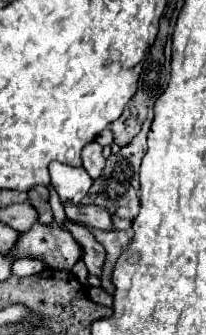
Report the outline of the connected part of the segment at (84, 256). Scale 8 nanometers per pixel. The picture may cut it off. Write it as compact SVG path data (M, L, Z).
M65 220L63 222L63 228L69 230L73 234L73 238L79 242L79 246L81 246L81 260L85 262L87 270L91 274L97 274L99 276L99 270L101 270L103 258L105 258L103 246L99 246L99 242L93 238L93 234L85 226L81 226L77 222Z

